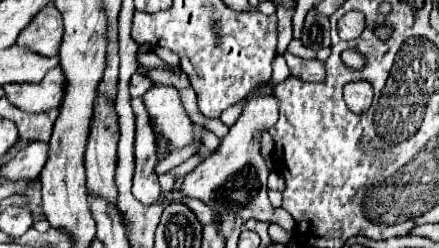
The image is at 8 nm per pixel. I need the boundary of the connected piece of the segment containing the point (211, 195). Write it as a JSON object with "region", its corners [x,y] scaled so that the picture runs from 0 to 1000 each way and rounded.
{"region":[[[615,327],[592,335],[560,391],[560,423],[542,488],[524,512],[519,544],[506,560],[492,617],[478,617],[465,657],[456,657],[437,698],[419,706],[415,778],[428,794],[446,794],[465,810],[478,843],[501,867],[542,867],[556,891],[583,875],[601,899],[629,899],[651,931],[670,931],[670,883],[642,835],[620,835],[606,786],[606,730],[620,698],[620,665],[592,617],[597,536],[615,520],[633,488],[633,399],[624,399],[624,367],[601,367]]]}

